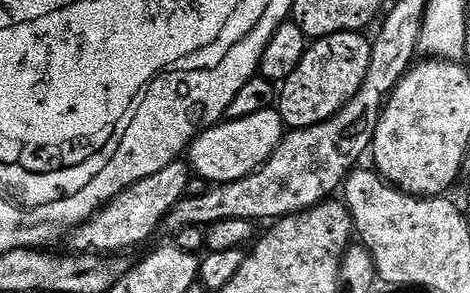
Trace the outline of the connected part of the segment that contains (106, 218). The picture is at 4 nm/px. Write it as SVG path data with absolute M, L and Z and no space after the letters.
M177 159L168 164L157 175L147 176L138 184L132 185L112 201L98 209L95 216L71 230L68 240L75 252L94 252L99 255L116 255L126 249L146 242L163 226L169 211L187 196L191 190L191 164L184 159Z

